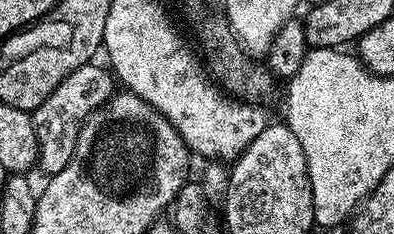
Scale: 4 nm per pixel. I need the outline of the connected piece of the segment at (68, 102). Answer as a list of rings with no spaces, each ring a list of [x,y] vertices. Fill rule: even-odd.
[[[94,61],[84,63],[75,73],[71,73],[58,85],[32,112],[35,133],[37,134],[37,167],[46,171],[46,176],[52,177],[67,169],[67,161],[71,161],[75,143],[85,123],[85,118],[95,113],[115,93],[115,76],[108,66]],[[114,83],[114,87],[113,87]]]

